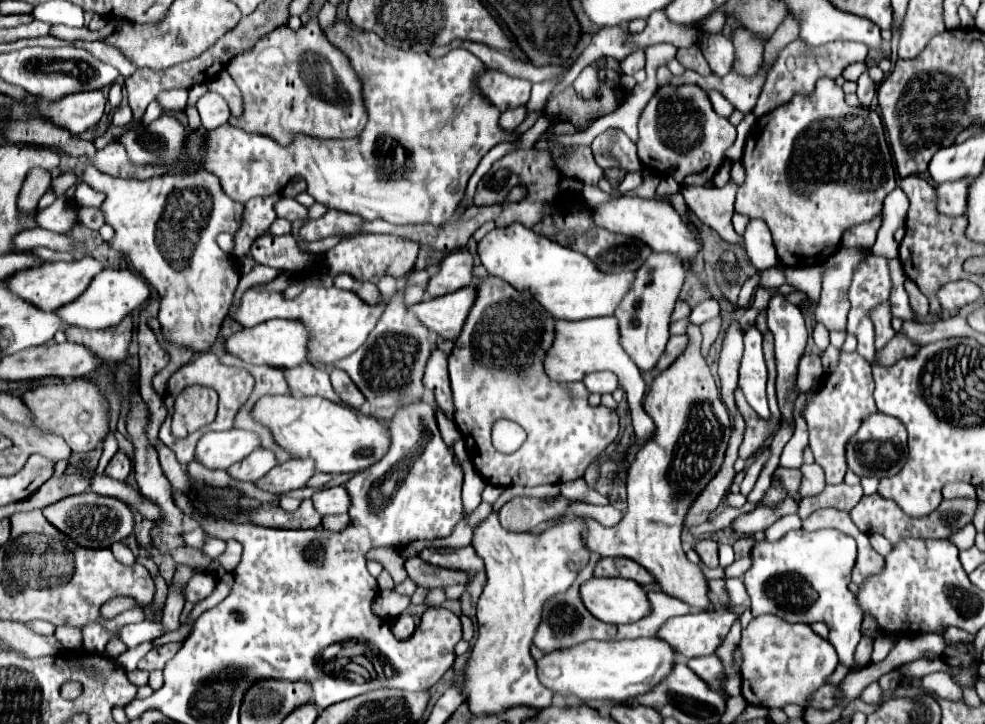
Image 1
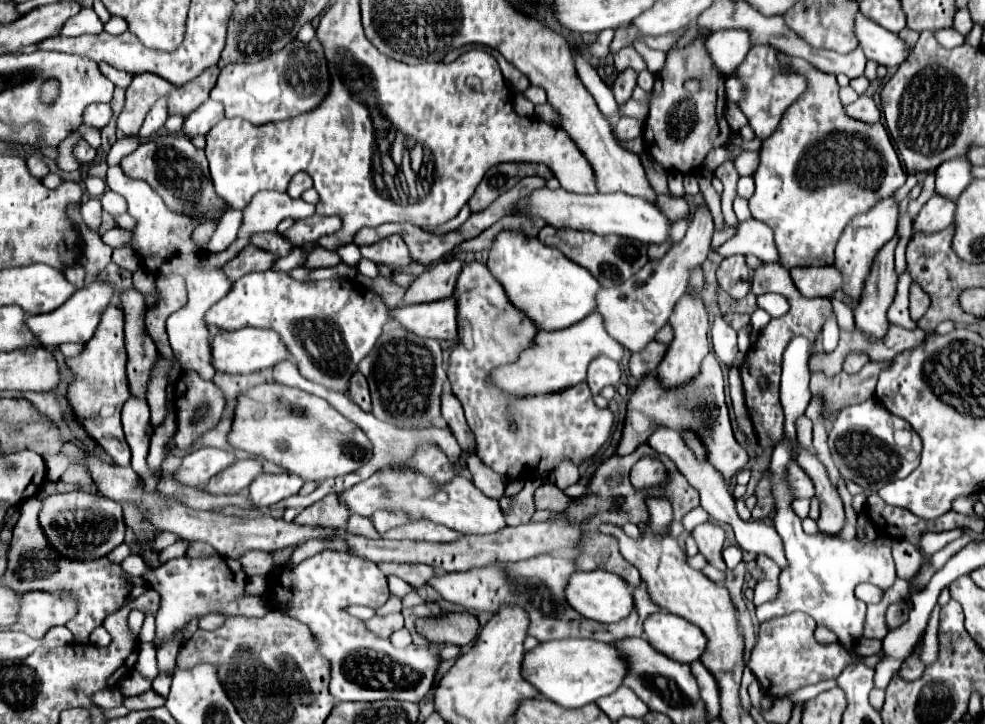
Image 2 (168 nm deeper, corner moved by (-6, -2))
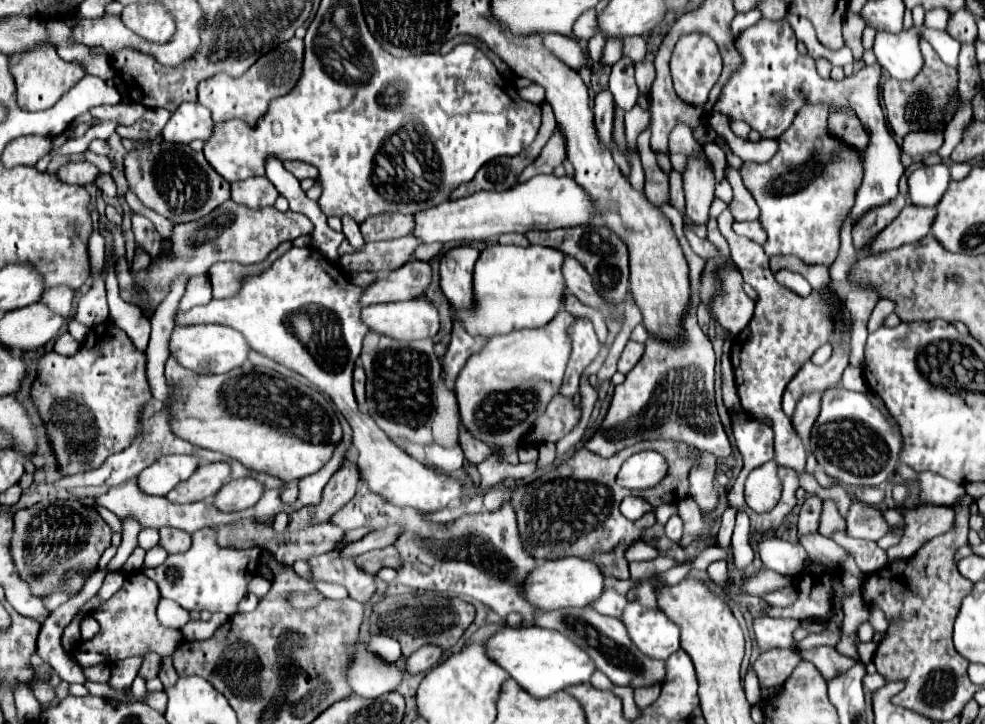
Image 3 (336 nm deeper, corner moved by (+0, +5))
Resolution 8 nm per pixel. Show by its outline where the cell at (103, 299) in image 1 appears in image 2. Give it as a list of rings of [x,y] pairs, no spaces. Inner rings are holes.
[[[94,281],[90,285],[84,285],[84,289],[76,291],[72,295],[72,299],[68,299],[62,307],[46,313],[46,315],[34,315],[34,317],[28,317],[28,327],[36,333],[36,337],[40,339],[40,343],[44,347],[48,345],[62,345],[62,343],[86,343],[94,337],[100,321],[102,321],[102,315],[106,311],[106,307],[110,305],[110,299],[112,299],[112,293],[114,293],[114,285],[110,281]]]

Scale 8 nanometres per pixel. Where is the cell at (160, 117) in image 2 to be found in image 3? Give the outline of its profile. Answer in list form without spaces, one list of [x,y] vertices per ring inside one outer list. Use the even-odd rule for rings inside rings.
[[[116,104],[116,106],[100,106],[100,108],[92,108],[90,114],[96,116],[98,120],[114,120],[120,126],[132,126],[144,112],[142,104]]]

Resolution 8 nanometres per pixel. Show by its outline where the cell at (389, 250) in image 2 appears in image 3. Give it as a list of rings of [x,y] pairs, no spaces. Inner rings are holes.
[[[376,214],[376,216],[366,218],[360,224],[360,230],[362,230],[364,242],[402,238],[402,236],[410,234],[410,230],[412,230],[412,216],[404,216],[404,214]]]

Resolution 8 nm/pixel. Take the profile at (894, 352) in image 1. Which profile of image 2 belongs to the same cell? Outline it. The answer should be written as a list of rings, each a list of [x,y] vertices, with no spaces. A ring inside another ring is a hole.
[[[870,361],[854,375],[842,371],[838,375],[834,375],[832,379],[828,379],[824,373],[812,373],[810,391],[824,395],[824,399],[826,399],[824,415],[826,415],[826,411],[830,407],[842,409],[846,405],[870,399],[874,395],[878,375],[886,367],[890,367],[890,361],[882,361],[882,363]]]

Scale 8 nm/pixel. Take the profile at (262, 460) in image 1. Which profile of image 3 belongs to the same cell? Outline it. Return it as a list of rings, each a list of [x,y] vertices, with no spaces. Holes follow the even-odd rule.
[[[214,462],[214,464],[200,464],[194,474],[174,486],[166,498],[174,504],[188,504],[196,500],[208,500],[212,498],[224,482],[230,480],[230,466],[224,462]]]

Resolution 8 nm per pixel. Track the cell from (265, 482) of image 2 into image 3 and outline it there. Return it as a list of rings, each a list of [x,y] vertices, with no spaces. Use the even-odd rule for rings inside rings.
[[[240,478],[226,482],[216,494],[212,504],[220,512],[238,512],[254,506],[262,496],[262,486],[252,478]]]

